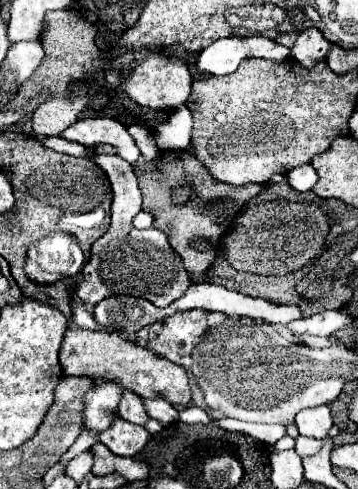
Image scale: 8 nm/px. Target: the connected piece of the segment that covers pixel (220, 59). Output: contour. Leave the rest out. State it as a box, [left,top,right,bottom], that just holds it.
[195,36,291,76]

